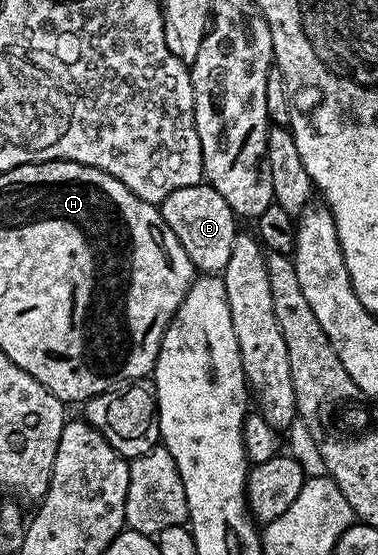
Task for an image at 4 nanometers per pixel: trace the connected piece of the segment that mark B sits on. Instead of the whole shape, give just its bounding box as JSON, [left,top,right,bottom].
[158,184,237,276]

